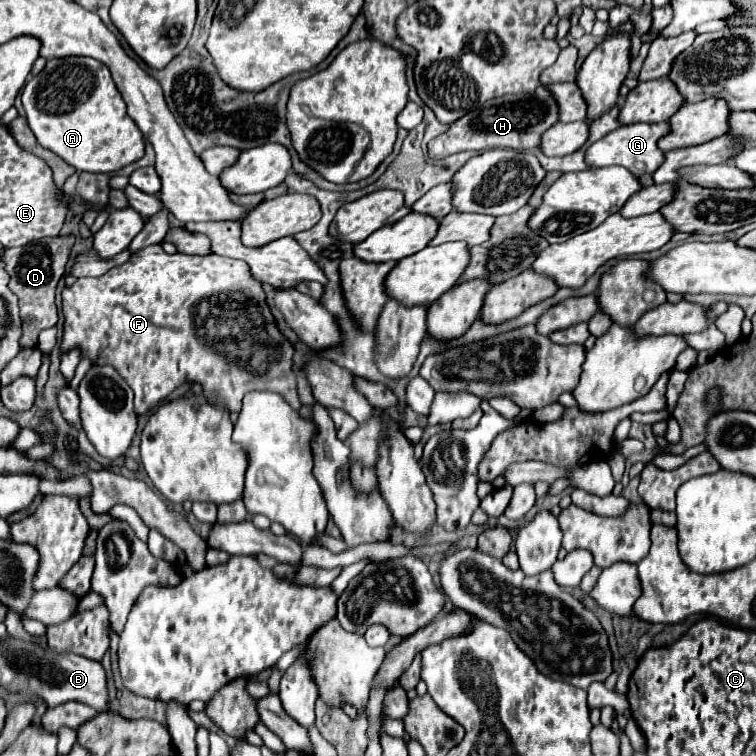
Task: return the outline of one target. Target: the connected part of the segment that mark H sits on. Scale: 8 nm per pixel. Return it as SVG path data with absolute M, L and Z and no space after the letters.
M540 85L532 93L502 95L490 99L486 109L476 109L450 125L450 129L428 143L430 159L444 159L458 151L482 151L482 149L534 149L540 145L542 133L558 121L558 103L548 87Z

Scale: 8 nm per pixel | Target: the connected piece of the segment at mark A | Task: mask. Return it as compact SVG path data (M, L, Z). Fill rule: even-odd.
M66 57L66 59L50 59L46 67L34 75L22 91L22 105L26 111L28 125L36 137L36 141L64 159L68 165L76 167L76 171L86 173L114 173L144 155L144 139L138 125L128 117L124 99L116 89L108 67L98 65L94 69L94 59L88 57Z

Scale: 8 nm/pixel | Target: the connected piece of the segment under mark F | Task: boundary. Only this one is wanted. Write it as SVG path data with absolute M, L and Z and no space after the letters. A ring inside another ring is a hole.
M152 245L146 247L144 251L140 251L140 255L130 257L124 265L112 267L108 273L104 273L102 277L94 279L94 277L80 277L76 279L74 285L66 287L62 291L62 315L64 315L64 331L62 331L62 343L60 343L60 355L68 353L72 349L80 349L80 357L88 357L92 361L92 365L112 365L120 377L132 387L134 391L134 405L136 405L136 415L146 415L152 407L156 407L164 397L168 397L176 387L180 387L184 381L190 383L200 383L204 389L204 397L208 403L212 405L220 405L230 413L238 413L242 409L242 397L248 391L274 391L278 395L284 397L284 401L292 407L292 409L300 409L300 399L296 395L296 373L292 371L294 365L294 343L290 343L278 329L274 315L270 313L270 307L266 303L266 293L262 289L262 283L256 281L250 273L250 267L244 261L236 261L236 259L228 259L228 257L220 257L216 253L212 255L184 255L184 253L174 253L168 255L166 251L162 251L160 245Z

